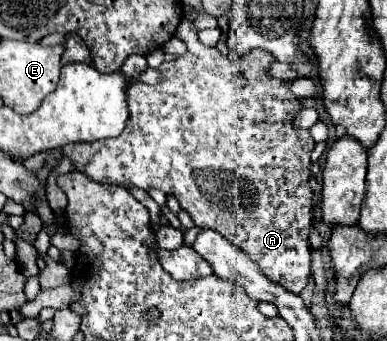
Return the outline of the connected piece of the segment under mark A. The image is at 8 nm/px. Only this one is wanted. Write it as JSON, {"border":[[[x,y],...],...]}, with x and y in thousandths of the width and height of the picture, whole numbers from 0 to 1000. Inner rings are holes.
{"border":[[[470,56],[470,67],[460,73],[455,109],[465,109],[470,120],[481,120],[486,150],[444,179],[429,179],[413,191],[419,220],[429,220],[408,249],[377,249],[377,243],[341,243],[336,267],[331,267],[331,314],[336,314],[336,343],[326,355],[326,372],[315,384],[315,396],[295,402],[295,408],[264,408],[264,413],[243,413],[243,419],[171,419],[160,431],[165,460],[176,460],[186,472],[186,484],[196,490],[196,501],[217,507],[222,519],[253,531],[253,537],[289,537],[289,543],[310,543],[326,554],[408,554],[429,572],[444,572],[460,584],[465,607],[475,619],[491,625],[491,636],[501,642],[501,654],[512,666],[543,666],[553,677],[563,677],[568,689],[579,689],[594,713],[615,718],[625,736],[636,736],[636,748],[646,748],[646,760],[656,760],[677,795],[687,795],[687,806],[698,806],[698,818],[718,818],[718,830],[729,830],[729,842],[749,842],[749,853],[775,859],[796,818],[801,818],[801,765],[806,765],[806,724],[796,713],[796,689],[801,689],[801,666],[806,666],[806,554],[796,548],[796,525],[801,525],[801,449],[811,443],[811,408],[801,396],[796,378],[775,378],[760,372],[760,343],[770,337],[770,326],[780,320],[775,290],[755,273],[749,243],[755,238],[734,238],[734,232],[713,232],[698,220],[698,191],[713,185],[713,167],[698,161],[693,150],[677,144],[656,144],[636,164],[620,167],[615,191],[605,191],[584,161],[574,161],[558,138],[532,138],[517,126],[512,114],[512,91],[501,85],[501,67],[491,56]],[[610,208],[630,208],[630,220],[641,226],[641,255],[630,255],[625,267],[615,267],[605,255],[605,214]]]}

